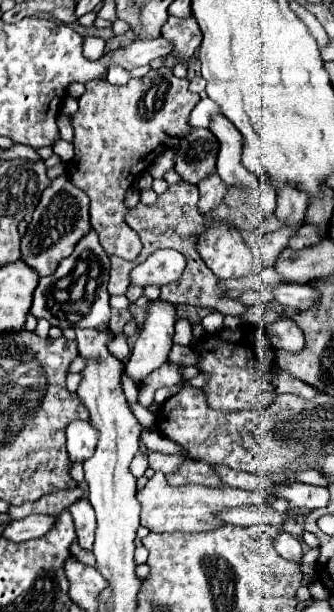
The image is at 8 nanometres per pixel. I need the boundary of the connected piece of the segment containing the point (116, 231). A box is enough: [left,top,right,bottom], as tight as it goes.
[67,67,201,261]

